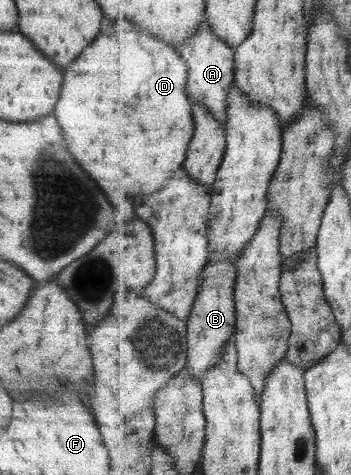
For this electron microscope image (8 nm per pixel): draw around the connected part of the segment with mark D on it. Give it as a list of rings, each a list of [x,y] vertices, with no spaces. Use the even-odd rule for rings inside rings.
[[[110,23],[108,25],[102,25],[102,31],[96,35],[96,39],[92,41],[92,45],[88,45],[76,59],[74,63],[70,63],[66,69],[64,69],[64,79],[62,79],[62,87],[60,87],[60,97],[54,105],[54,119],[56,123],[60,125],[60,131],[62,131],[62,139],[64,139],[64,145],[66,149],[70,151],[70,155],[74,157],[74,161],[80,165],[80,169],[98,185],[98,189],[104,193],[104,197],[108,199],[108,203],[112,203],[112,199],[134,199],[138,198],[138,195],[150,195],[160,189],[164,188],[166,184],[170,182],[170,179],[174,176],[174,173],[178,172],[180,167],[183,167],[183,163],[187,158],[187,153],[191,141],[195,134],[195,119],[193,118],[193,103],[188,94],[188,82],[189,82],[189,67],[185,59],[182,59],[174,47],[170,47],[168,43],[162,43],[158,39],[154,39],[154,35],[150,35],[148,31],[138,31],[138,27],[134,23],[112,23],[112,39],[110,39]]]

